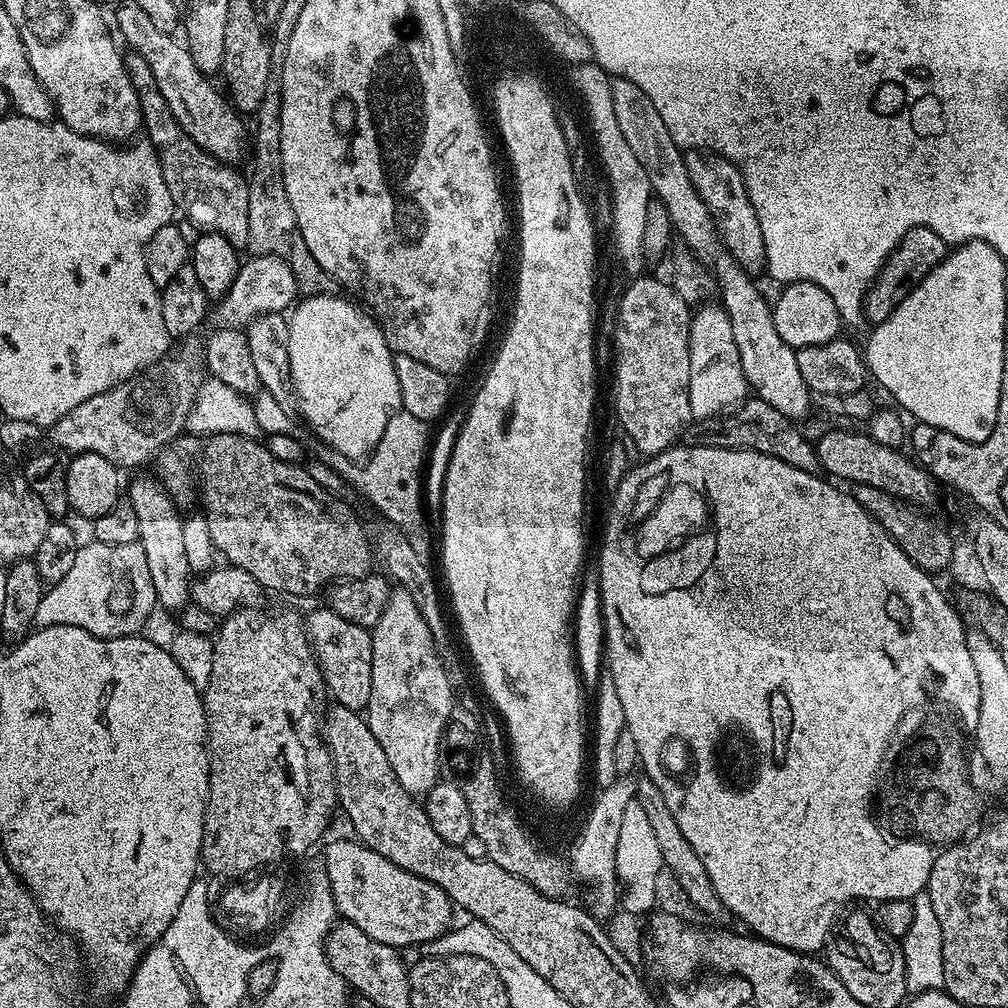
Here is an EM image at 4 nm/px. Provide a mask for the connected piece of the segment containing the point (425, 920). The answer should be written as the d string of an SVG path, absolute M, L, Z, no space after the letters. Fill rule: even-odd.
M355 839L332 840L328 845L326 844L323 845L325 848L322 851L322 857L326 872L329 874L330 890L336 903L337 913L354 926L358 926L362 934L370 934L374 942L382 942L391 948L405 950L404 948L410 947L411 944L428 944L431 940L432 943L439 941L440 937L448 931L453 923L454 905L438 886L434 886L421 876L414 875L413 872L394 866L389 860L382 858L382 854L370 850L365 844Z

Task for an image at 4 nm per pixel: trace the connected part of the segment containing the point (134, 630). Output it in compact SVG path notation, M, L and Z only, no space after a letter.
M138 542L130 545L89 543L81 543L74 567L66 573L66 578L45 591L42 602L38 602L36 624L41 628L78 626L103 640L143 633L144 623L158 608L143 546Z

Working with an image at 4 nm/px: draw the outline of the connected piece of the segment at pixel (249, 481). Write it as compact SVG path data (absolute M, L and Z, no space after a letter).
M184 434L172 441L163 452L155 457L156 464L155 475L160 483L163 484L165 491L176 502L188 500L192 496L192 468L196 468L196 472L200 475L200 480L204 483L204 508L202 515L206 518L206 522L210 526L210 538L214 538L214 546L217 553L221 557L224 556L229 565L234 568L246 570L246 574L250 574L250 578L254 578L259 582L261 589L272 592L289 592L292 596L312 596L319 588L327 589L333 582L343 582L346 580L358 580L361 576L367 576L373 571L372 560L368 556L364 556L368 552L368 538L364 534L364 528L360 525L358 517L352 513L352 508L348 504L343 504L329 489L323 488L317 480L310 478L310 474L303 467L295 464L287 464L278 458L274 458L274 454L270 454L267 443L261 442L259 439L249 438L246 436L235 436L234 434L214 434L213 436L204 436L203 439L196 434Z

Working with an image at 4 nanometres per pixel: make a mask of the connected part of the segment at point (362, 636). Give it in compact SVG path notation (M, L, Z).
M331 607L316 608L308 617L303 617L304 632L308 635L308 647L320 666L323 687L332 691L332 700L346 706L356 713L363 713L370 702L370 682L372 681L372 633L367 628L358 626L342 618Z

